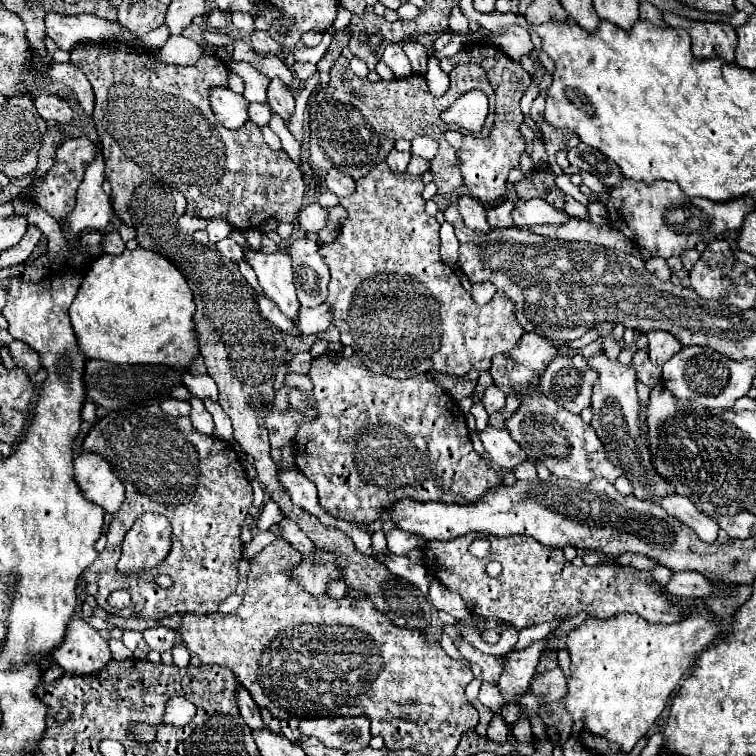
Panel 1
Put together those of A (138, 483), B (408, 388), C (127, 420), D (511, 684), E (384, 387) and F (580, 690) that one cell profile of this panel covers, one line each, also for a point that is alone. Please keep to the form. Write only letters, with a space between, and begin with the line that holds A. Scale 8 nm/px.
A C
B E
D
F

